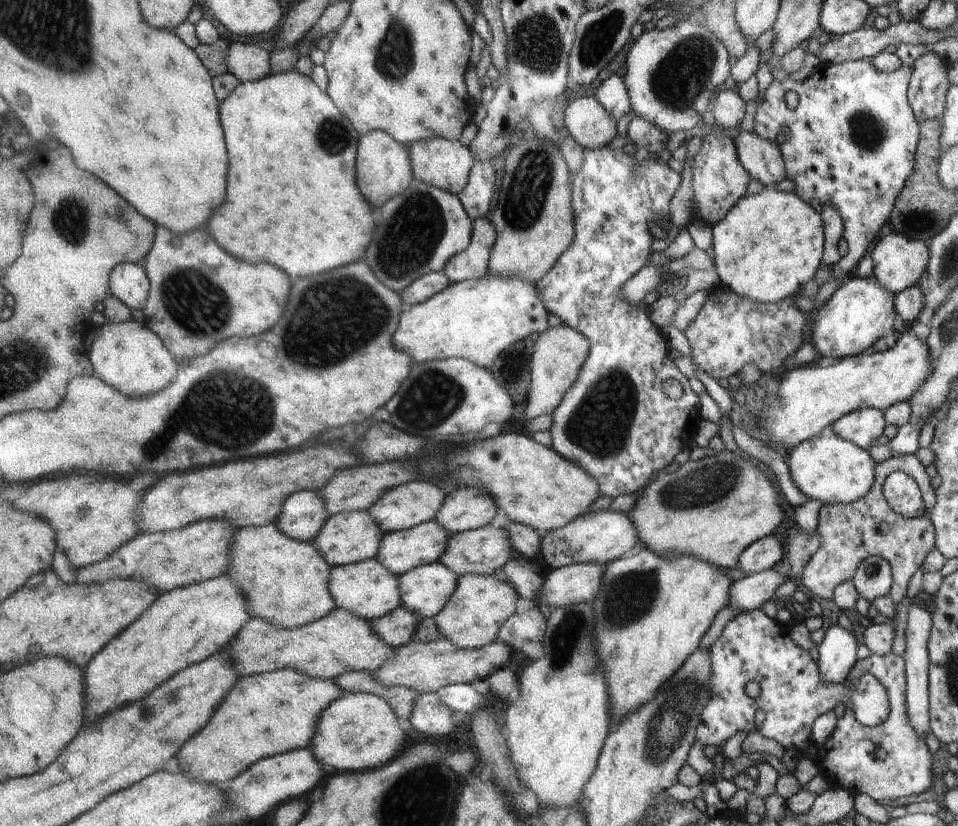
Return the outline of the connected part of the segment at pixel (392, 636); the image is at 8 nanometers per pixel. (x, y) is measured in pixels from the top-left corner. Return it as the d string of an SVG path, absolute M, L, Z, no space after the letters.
M399 607L381 618L368 620L367 628L375 638L379 638L385 646L395 648L413 641L413 634L419 622L423 620L419 614Z

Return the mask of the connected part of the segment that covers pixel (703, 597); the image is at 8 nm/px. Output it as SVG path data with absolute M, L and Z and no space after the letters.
M638 549L631 555L607 563L598 597L593 600L593 610L597 614L593 634L596 644L601 644L601 658L607 664L605 674L613 729L626 712L655 700L665 682L671 680L687 662L689 654L700 646L701 637L712 626L717 612L728 604L732 582L719 572L720 569L726 568L707 564L689 554L669 554L669 558L661 558L647 549Z

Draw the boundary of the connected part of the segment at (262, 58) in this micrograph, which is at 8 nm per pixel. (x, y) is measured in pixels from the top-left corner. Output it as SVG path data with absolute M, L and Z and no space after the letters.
M231 42L227 50L227 66L241 82L255 82L271 75L271 53L257 46Z

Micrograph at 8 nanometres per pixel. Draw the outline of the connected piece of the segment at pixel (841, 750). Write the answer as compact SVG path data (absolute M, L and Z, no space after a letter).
M889 653L885 656L869 654L864 659L856 660L847 674L847 686L853 688L857 678L869 672L879 684L885 688L888 700L888 712L885 722L874 727L859 724L853 717L851 710L845 708L843 715L837 718L832 733L824 743L817 746L815 763L832 780L853 796L866 794L874 801L885 799L887 802L895 798L917 796L925 792L932 785L931 754L927 750L923 738L917 733L907 720L905 714L906 676L902 656Z

